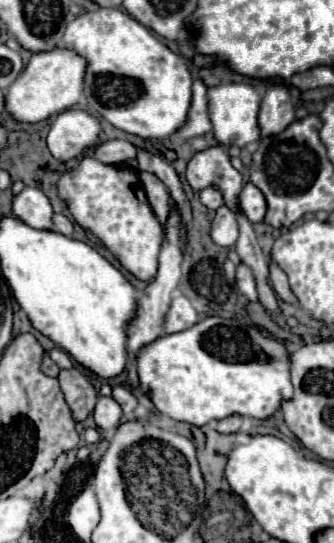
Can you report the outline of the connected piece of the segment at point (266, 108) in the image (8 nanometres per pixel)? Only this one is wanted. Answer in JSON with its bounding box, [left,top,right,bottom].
[258,86,294,138]

